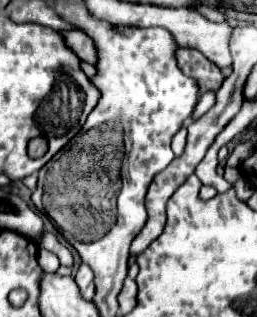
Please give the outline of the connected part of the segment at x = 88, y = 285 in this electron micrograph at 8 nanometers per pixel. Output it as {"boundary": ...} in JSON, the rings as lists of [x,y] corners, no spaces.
{"boundary":[[[82,264],[74,276],[78,288],[80,288],[80,294],[84,296],[84,300],[92,300],[92,294],[94,294],[94,276],[92,276],[92,270]]]}

